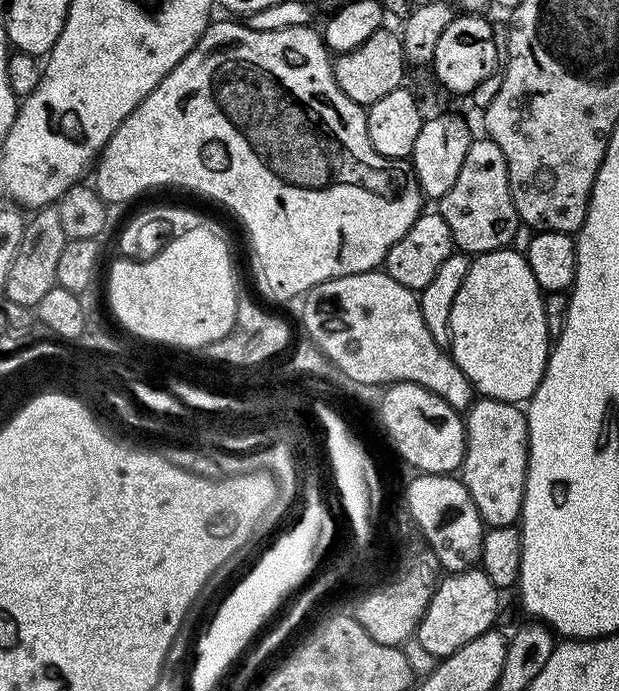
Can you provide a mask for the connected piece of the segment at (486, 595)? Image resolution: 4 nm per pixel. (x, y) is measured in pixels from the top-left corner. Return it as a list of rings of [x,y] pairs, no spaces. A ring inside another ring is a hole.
[[[479,566],[445,575],[437,583],[430,606],[426,606],[426,614],[422,614],[420,625],[416,627],[414,639],[437,658],[454,654],[454,650],[462,650],[466,642],[478,638],[478,634],[493,631],[495,624],[492,623],[500,612],[500,596],[501,589],[496,588],[490,578],[486,578],[484,569]]]

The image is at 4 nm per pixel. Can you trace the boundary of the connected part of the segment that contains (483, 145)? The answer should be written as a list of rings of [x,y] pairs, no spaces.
[[[487,138],[472,139],[466,158],[462,158],[458,179],[454,181],[454,186],[450,186],[448,193],[440,197],[438,211],[442,218],[446,218],[452,243],[461,252],[497,252],[499,248],[511,245],[514,232],[520,225],[520,215],[510,194],[510,174],[498,142]]]

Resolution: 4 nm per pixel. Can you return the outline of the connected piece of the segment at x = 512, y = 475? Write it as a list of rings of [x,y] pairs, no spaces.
[[[473,399],[471,406],[466,410],[464,431],[468,437],[464,463],[460,465],[458,476],[464,481],[480,519],[488,528],[515,525],[520,519],[528,473],[528,418],[525,409],[507,400]]]

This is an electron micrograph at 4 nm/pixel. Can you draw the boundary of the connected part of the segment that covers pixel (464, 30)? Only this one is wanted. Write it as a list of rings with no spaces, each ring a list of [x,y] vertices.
[[[484,14],[453,15],[450,26],[446,26],[442,38],[438,38],[438,46],[434,50],[434,58],[430,71],[436,80],[448,92],[456,96],[467,97],[478,86],[478,82],[490,78],[490,74],[498,71],[502,64],[502,54],[496,45],[493,21],[487,20]]]

